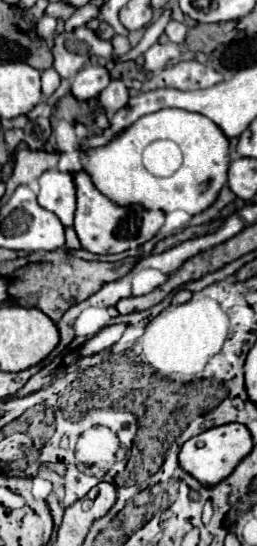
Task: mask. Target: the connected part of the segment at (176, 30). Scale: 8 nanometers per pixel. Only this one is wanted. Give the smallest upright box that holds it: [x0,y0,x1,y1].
[166,20,188,44]

